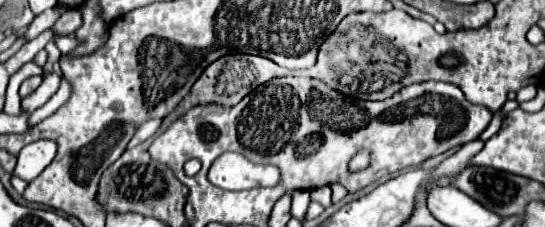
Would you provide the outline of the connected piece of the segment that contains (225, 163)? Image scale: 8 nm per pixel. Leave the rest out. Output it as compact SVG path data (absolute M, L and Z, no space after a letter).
M226 152L210 166L208 180L222 190L276 186L280 182L280 170L276 166L254 164L238 152Z

